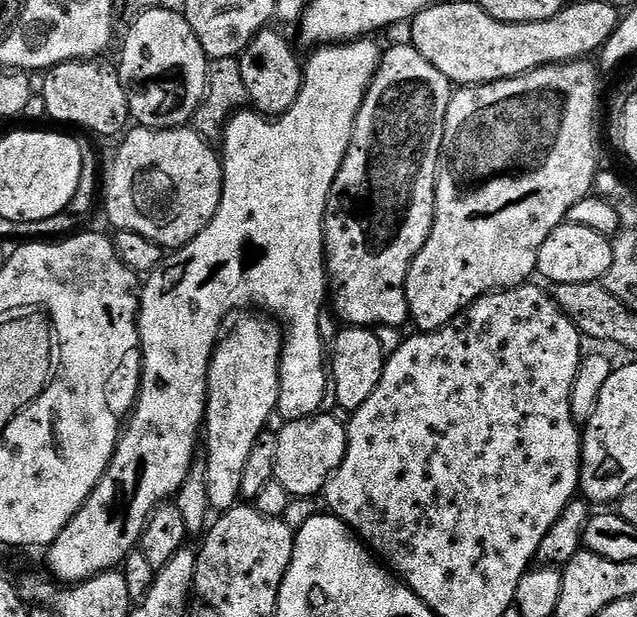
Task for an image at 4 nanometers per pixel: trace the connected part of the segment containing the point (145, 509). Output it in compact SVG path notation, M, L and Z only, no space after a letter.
M361 38L358 40L351 41L346 44L337 44L335 46L320 46L315 49L316 52L313 54L312 57L309 58L308 62L303 65L303 74L304 74L304 81L301 83L301 94L298 97L297 101L294 102L292 106L290 106L287 113L284 115L280 115L275 118L269 118L267 116L261 115L259 112L255 110L241 110L236 112L234 116L228 121L228 124L224 128L224 134L222 137L222 163L224 165L224 189L222 190L222 198L220 199L220 205L218 206L218 210L214 214L214 218L210 223L206 226L206 230L202 230L202 234L198 234L194 237L185 248L181 248L179 250L173 251L171 255L167 257L161 263L160 267L156 269L155 272L151 273L143 281L142 284L142 291L140 293L140 315L138 317L138 327L140 329L140 342L138 345L139 351L142 353L144 351L144 377L140 380L140 397L136 400L136 409L132 412L132 421L127 421L126 424L126 431L121 435L120 442L116 446L116 451L112 453L112 460L108 464L108 468L104 472L104 477L98 482L98 486L92 491L90 494L90 498L87 502L84 503L82 507L80 507L80 512L76 515L76 517L67 524L67 526L62 530L62 534L58 534L58 538L54 543L50 545L50 551L52 552L48 556L48 560L52 563L52 568L56 571L54 573L55 579L57 581L63 582L65 585L68 586L76 586L85 580L91 579L92 576L100 575L103 572L110 571L112 569L119 569L121 565L123 565L124 560L134 551L134 549L139 545L140 537L144 532L144 525L149 520L150 515L153 511L157 508L157 505L161 505L165 503L169 498L175 497L176 493L179 491L180 487L184 482L186 482L187 472L191 468L192 460L196 456L196 451L198 449L198 443L196 443L196 439L201 439L202 436L202 425L204 423L204 412L208 409L208 367L210 366L210 362L212 361L212 354L216 351L216 345L222 335L222 325L231 317L233 314L239 313L241 310L252 310L256 309L259 310L261 313L267 314L272 317L273 320L276 321L277 324L280 325L282 329L282 335L284 338L284 349L282 350L282 354L280 355L280 393L278 394L278 402L276 403L276 407L278 409L279 415L284 415L283 419L285 421L289 420L301 420L302 418L306 418L307 416L314 416L317 415L321 411L320 408L324 404L324 395L329 395L330 392L330 376L329 373L326 371L326 340L324 344L324 340L320 337L320 315L323 314L324 308L326 312L326 301L329 299L330 293L328 291L328 269L324 266L324 215L326 214L326 206L328 205L328 199L330 198L330 190L334 186L334 178L338 178L338 170L342 166L342 162L346 158L346 150L350 146L350 138L354 134L354 122L358 118L358 110L362 106L362 102L366 98L366 94L368 93L368 87L370 86L370 82L374 78L374 74L378 70L378 66L380 65L380 57L382 55L382 48L379 48L378 45L375 44L375 39L372 38Z

